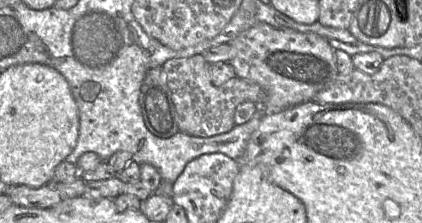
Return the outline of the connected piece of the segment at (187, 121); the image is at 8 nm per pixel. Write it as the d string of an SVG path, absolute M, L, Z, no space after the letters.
M202 54L169 59L162 65L175 105L179 132L195 137L226 133L236 125L234 115L239 104L251 101L261 105L266 100L262 87L249 79L236 76L222 86L215 86L211 81L210 65Z

